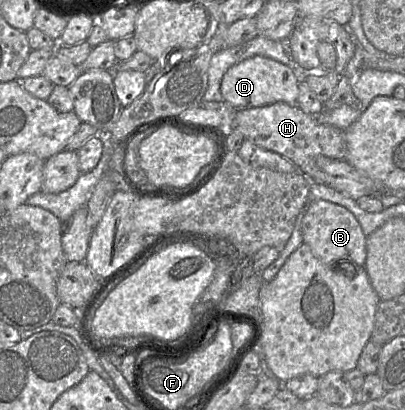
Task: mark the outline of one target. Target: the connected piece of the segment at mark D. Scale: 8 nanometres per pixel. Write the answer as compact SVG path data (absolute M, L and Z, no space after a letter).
M253 56L231 66L223 75L220 91L235 109L257 108L276 102L297 105L299 82L288 66L263 56Z

